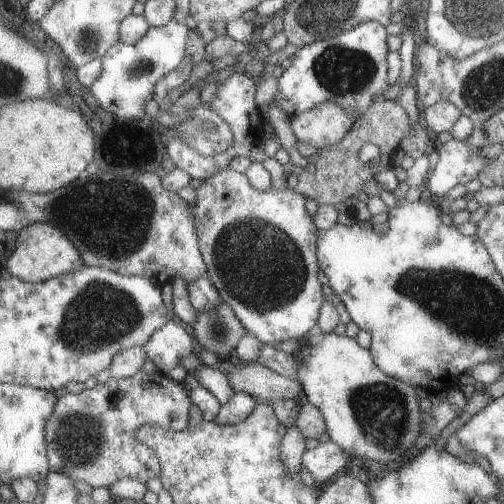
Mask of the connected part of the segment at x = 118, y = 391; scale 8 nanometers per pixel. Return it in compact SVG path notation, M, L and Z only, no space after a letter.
M157 370L152 374L139 371L123 379L110 377L107 382L98 383L92 389L84 388L78 393L65 393L58 398L55 410L46 426L47 456L51 470L67 473L67 476L71 476L73 480L82 480L93 488L110 488L117 480L123 480L123 478L134 478L145 484L151 478L160 476L161 460L153 449L137 440L135 432L144 424L174 431L187 428L189 412L193 408L191 402L191 397L181 382Z

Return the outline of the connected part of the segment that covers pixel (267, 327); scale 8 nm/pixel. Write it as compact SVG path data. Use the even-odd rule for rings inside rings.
M227 167L203 181L199 188L196 189L195 201L193 204L190 204L191 212L193 212L195 220L197 220L199 244L201 244L203 260L206 260L207 263L208 277L211 279L213 286L215 286L215 290L221 294L224 302L231 305L231 308L233 308L235 314L237 314L239 320L245 326L247 333L255 336L264 345L279 344L279 342L285 342L285 340L305 340L314 328L318 326L321 308L327 299L323 295L323 286L319 282L318 276L321 269L318 263L318 228L315 226L313 217L309 216L309 212L305 208L305 197L305 195L287 188L279 190L271 187L269 190L265 190L265 192L259 192L250 183L245 173Z

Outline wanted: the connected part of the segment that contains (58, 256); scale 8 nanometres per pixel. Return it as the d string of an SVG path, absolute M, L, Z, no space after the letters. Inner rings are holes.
M39 222L23 228L17 234L15 252L9 256L5 268L13 276L35 284L35 282L45 282L49 278L79 270L83 268L83 264L81 252L62 229L55 228L53 224L47 224L47 222Z

